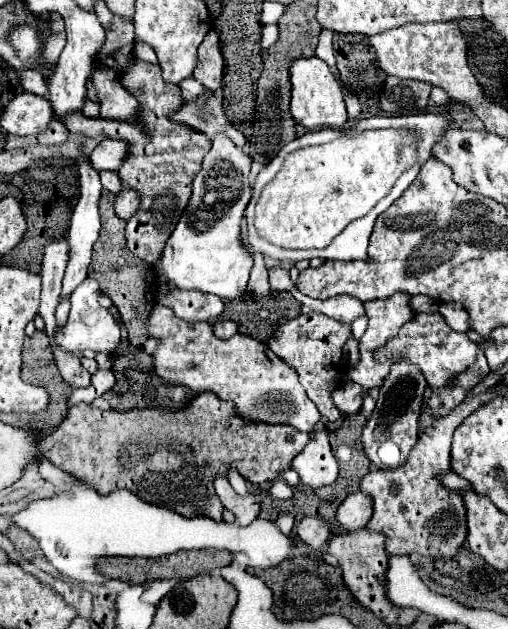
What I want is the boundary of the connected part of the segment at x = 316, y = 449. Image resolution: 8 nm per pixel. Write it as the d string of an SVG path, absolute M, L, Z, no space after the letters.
M319 422L309 434L311 434L309 444L291 462L291 466L301 476L301 482L315 490L319 486L333 484L339 468L337 468L337 460L329 446L329 436L327 436L325 424Z

